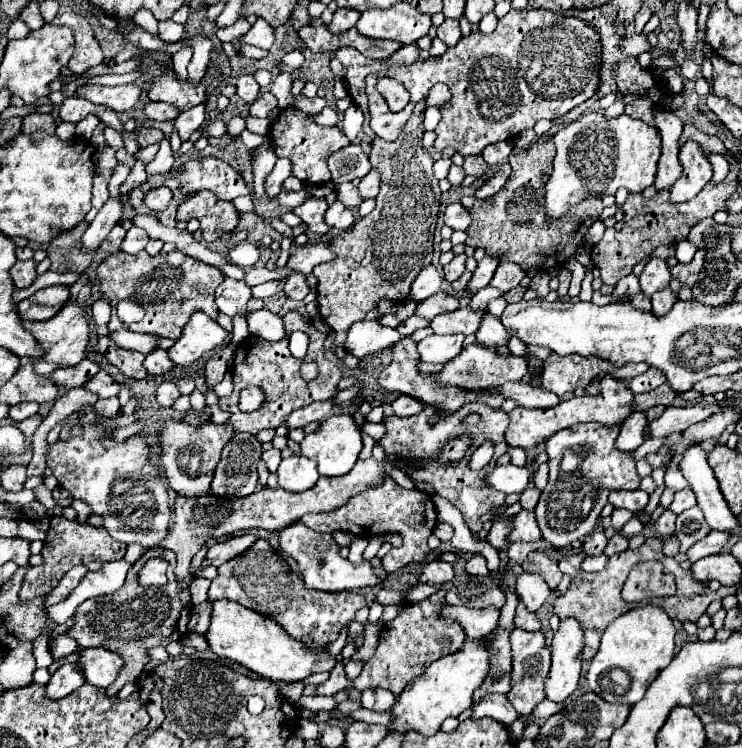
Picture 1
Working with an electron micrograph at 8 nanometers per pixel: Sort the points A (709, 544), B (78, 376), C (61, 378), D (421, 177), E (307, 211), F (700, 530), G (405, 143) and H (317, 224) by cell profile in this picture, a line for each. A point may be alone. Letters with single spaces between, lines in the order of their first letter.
A
B C
D G
E H
F

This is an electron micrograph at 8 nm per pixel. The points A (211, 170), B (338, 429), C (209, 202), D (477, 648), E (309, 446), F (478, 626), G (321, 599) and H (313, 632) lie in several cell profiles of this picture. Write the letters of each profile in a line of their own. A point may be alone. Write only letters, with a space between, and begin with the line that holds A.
A
B E
C
D
F
G H

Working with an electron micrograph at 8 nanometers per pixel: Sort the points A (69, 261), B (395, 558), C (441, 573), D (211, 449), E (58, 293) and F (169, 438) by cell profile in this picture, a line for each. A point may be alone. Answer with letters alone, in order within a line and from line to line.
A
B
C
D F
E

